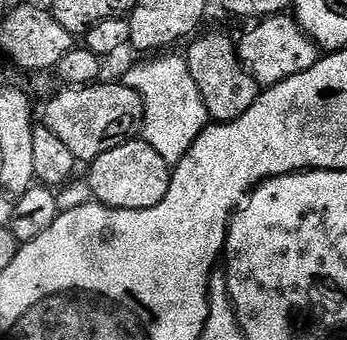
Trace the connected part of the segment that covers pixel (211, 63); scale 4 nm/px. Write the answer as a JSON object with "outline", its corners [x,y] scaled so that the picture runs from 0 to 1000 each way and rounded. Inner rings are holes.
{"outline":[[[585,97],[550,112],[539,135],[542,156],[536,153],[548,221],[571,253],[571,279],[582,279],[582,303],[594,303],[594,326],[614,359],[697,350],[697,338],[732,315],[752,279],[755,253],[715,218],[695,185],[677,118],[666,121],[646,97]]]}

